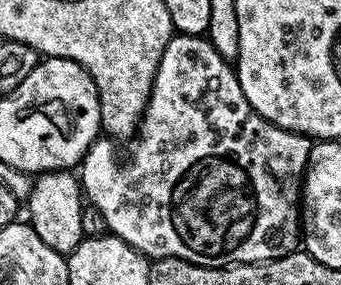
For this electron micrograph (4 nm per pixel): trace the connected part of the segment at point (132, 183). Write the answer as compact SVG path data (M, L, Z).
M174 34L173 40L163 49L163 57L159 61L159 69L153 78L153 88L145 111L141 114L141 121L137 125L133 144L129 152L121 156L116 142L109 137L98 137L89 146L87 153L79 164L79 178L84 198L99 213L103 213L109 231L119 236L127 245L148 257L150 260L182 259L200 267L232 267L238 263L266 263L269 259L278 259L290 255L299 247L299 204L303 190L305 167L309 164L309 149L311 140L307 135L300 135L287 129L279 129L274 123L268 123L243 97L243 89L237 80L234 64L224 59L211 45L205 35Z

